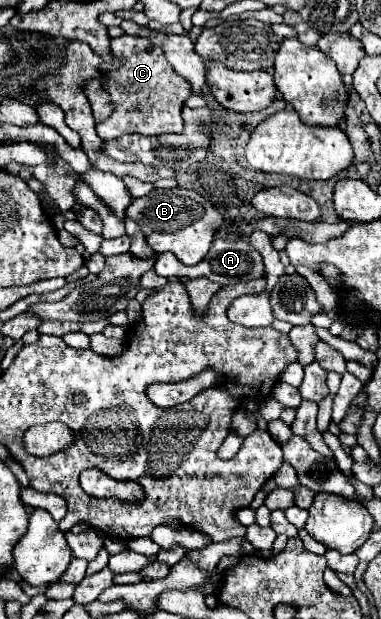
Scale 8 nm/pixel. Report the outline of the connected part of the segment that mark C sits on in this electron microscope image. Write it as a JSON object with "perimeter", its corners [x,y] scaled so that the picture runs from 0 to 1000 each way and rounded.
{"perimeter":[[[320,55],[294,65],[294,87],[320,94],[320,107],[268,126],[268,136],[299,165],[299,181],[278,197],[252,200],[257,220],[268,226],[294,226],[346,213],[383,220],[478,213],[472,181],[483,165],[504,155],[504,139],[441,103],[425,78],[404,74],[388,61]]]}

